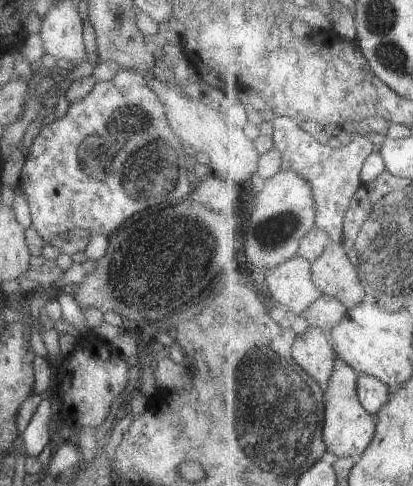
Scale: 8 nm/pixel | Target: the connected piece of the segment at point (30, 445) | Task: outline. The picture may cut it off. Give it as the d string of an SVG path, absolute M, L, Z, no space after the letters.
M43 395L42 400L33 412L32 419L21 432L26 457L36 456L49 441L49 419L51 419L50 396Z

